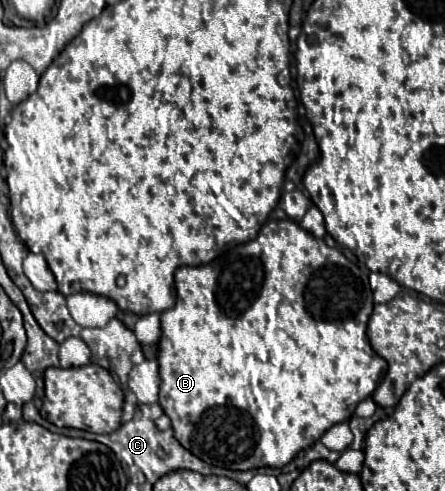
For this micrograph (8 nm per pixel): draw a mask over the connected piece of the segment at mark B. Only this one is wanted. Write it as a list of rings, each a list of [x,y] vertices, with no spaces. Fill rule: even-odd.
[[[270,218],[258,232],[258,236],[246,244],[240,244],[222,256],[204,266],[182,266],[176,270],[176,304],[174,308],[160,314],[160,344],[156,360],[160,364],[160,406],[166,416],[172,420],[174,438],[190,450],[194,456],[212,466],[224,466],[230,470],[250,470],[250,468],[282,468],[286,466],[300,450],[308,448],[320,436],[338,422],[346,422],[356,406],[372,396],[372,392],[382,382],[388,364],[378,356],[366,336],[366,322],[372,314],[374,300],[368,284],[368,274],[362,272],[354,262],[350,262],[340,250],[326,246],[324,240],[314,238],[310,232],[300,228],[294,220]]]

